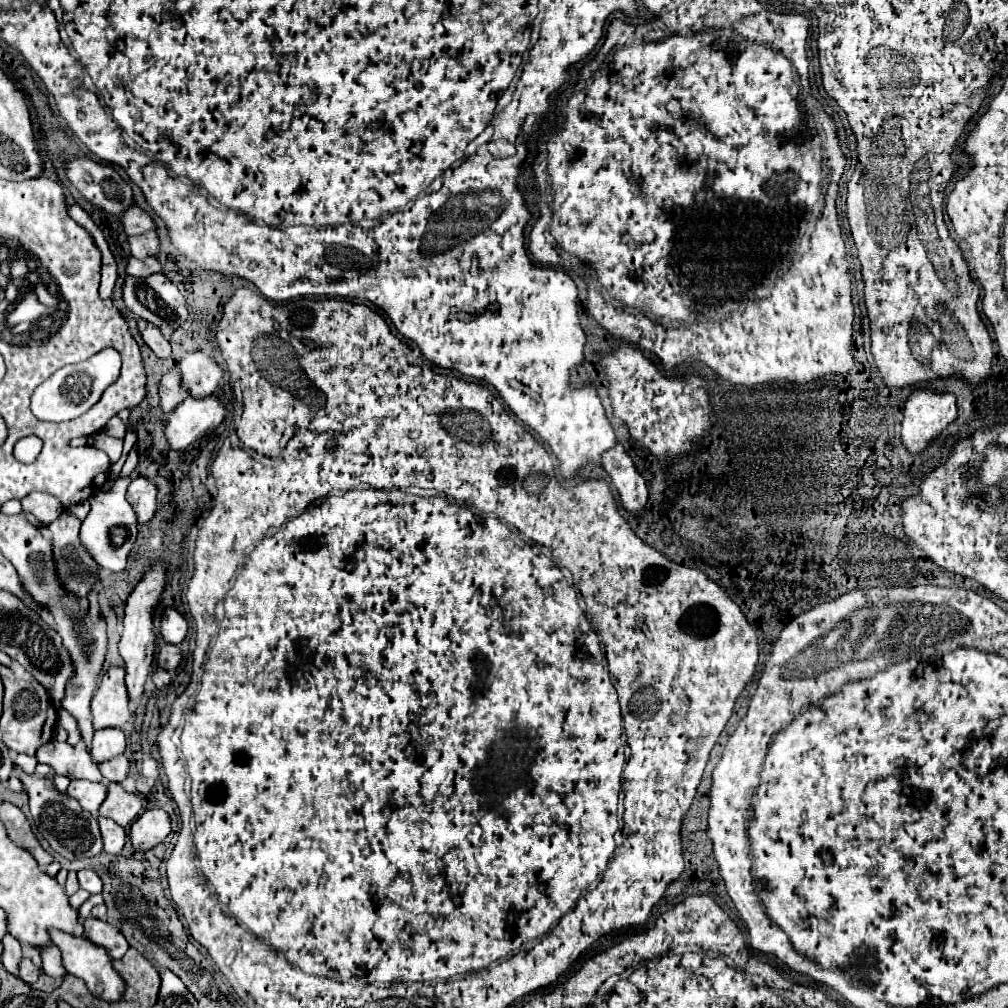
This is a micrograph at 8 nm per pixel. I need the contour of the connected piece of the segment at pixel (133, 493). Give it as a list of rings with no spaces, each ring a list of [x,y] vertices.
[[[135,477],[127,489],[127,501],[137,513],[139,523],[147,523],[157,507],[157,487],[149,483],[145,477]]]

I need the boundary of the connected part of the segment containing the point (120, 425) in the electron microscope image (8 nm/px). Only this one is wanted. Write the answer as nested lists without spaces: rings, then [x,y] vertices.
[[[114,416],[113,419],[107,423],[107,427],[105,427],[103,431],[105,431],[107,435],[111,435],[111,437],[119,437],[119,439],[123,439],[125,433],[127,433],[125,423],[123,423],[118,416]]]

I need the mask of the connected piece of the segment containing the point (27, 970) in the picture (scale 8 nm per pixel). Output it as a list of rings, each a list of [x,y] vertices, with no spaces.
[[[23,959],[21,961],[21,971],[19,971],[19,977],[25,981],[25,983],[35,983],[39,978],[40,969],[36,967],[29,959]]]

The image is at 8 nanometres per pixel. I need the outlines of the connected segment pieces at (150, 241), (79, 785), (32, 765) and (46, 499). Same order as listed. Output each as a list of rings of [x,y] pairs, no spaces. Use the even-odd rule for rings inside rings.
[[[155,231],[141,233],[141,235],[135,235],[135,237],[127,237],[127,243],[129,243],[131,255],[137,257],[137,259],[145,259],[147,255],[157,255],[159,239],[157,239]]]
[[[85,779],[71,781],[67,793],[71,797],[75,797],[85,811],[97,813],[97,809],[101,807],[101,803],[103,803],[103,799],[107,795],[107,781],[99,781],[99,783],[85,781]]]
[[[19,754],[14,759],[14,764],[19,766],[25,773],[32,774],[35,771],[38,761],[35,756]]]
[[[29,493],[25,499],[21,499],[23,513],[35,515],[37,521],[41,521],[43,529],[47,529],[47,525],[51,525],[53,519],[57,519],[59,513],[63,511],[63,507],[57,503],[59,501],[47,493]]]

